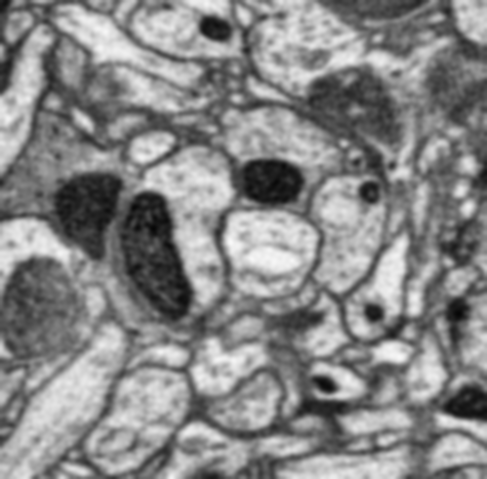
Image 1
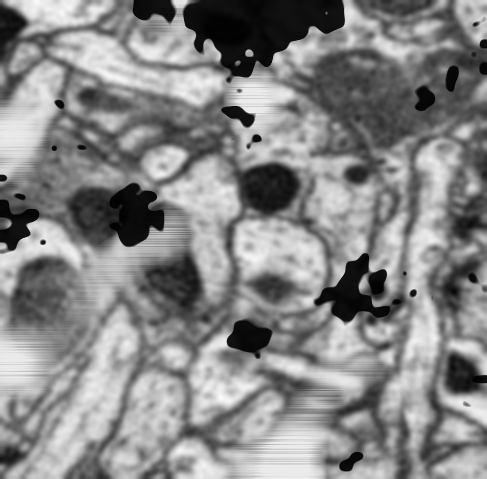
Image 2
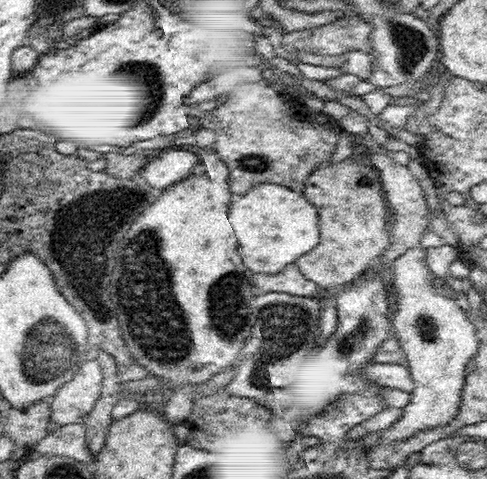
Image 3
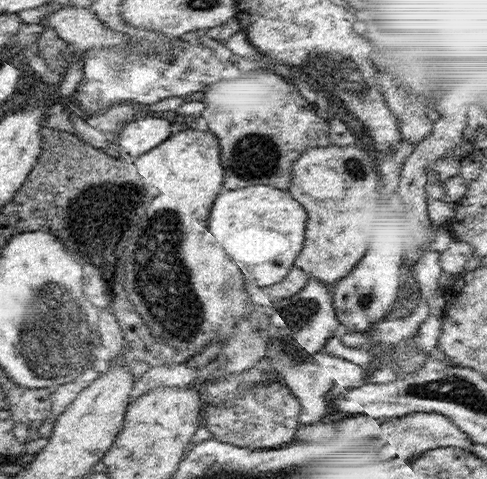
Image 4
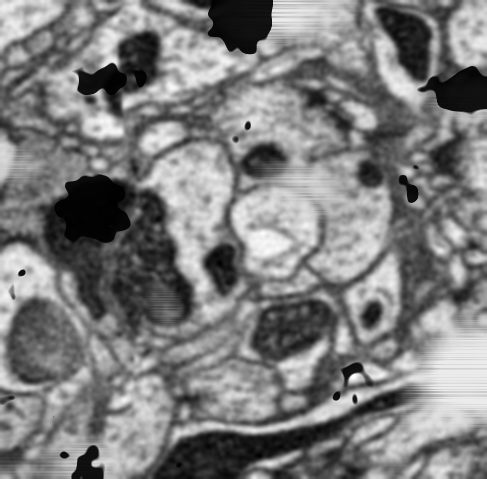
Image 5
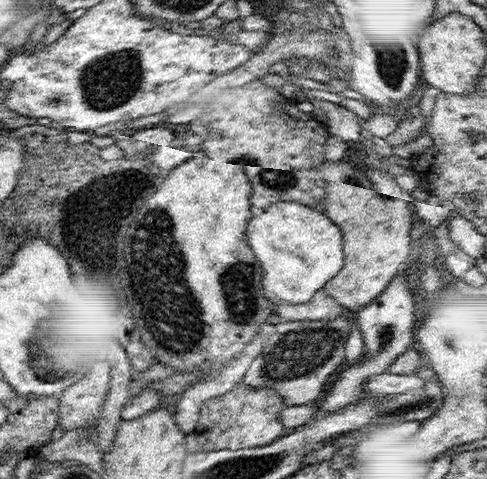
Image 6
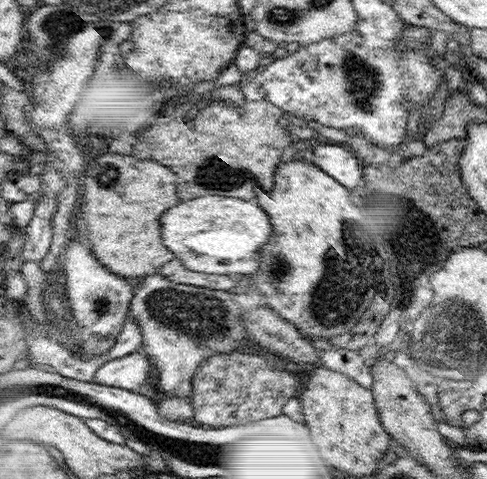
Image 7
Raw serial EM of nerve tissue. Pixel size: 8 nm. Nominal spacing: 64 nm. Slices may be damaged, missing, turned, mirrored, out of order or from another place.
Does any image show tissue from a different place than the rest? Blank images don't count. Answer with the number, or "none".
none

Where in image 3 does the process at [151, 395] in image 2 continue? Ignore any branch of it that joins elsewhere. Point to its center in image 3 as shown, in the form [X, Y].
[135, 468]

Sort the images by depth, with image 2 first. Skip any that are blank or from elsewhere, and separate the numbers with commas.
2, 1, 4, 7, 5, 6, 3

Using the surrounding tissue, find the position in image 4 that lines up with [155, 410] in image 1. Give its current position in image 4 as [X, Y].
[168, 427]

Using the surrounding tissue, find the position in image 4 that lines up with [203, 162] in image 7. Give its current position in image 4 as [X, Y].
[269, 147]

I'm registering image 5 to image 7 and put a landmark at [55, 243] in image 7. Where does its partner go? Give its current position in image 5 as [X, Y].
[420, 237]

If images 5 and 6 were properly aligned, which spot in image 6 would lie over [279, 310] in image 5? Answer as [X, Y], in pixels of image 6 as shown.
[296, 334]

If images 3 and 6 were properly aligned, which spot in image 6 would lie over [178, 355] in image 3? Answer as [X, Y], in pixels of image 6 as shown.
[187, 350]

